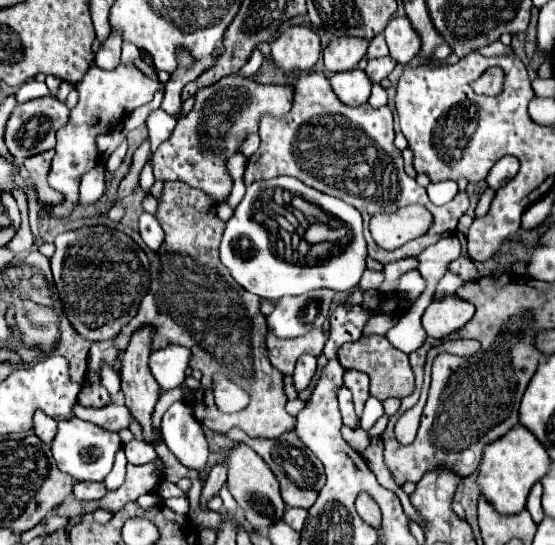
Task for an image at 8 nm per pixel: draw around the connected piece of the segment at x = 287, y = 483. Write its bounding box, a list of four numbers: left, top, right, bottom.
[225,429,325,509]

